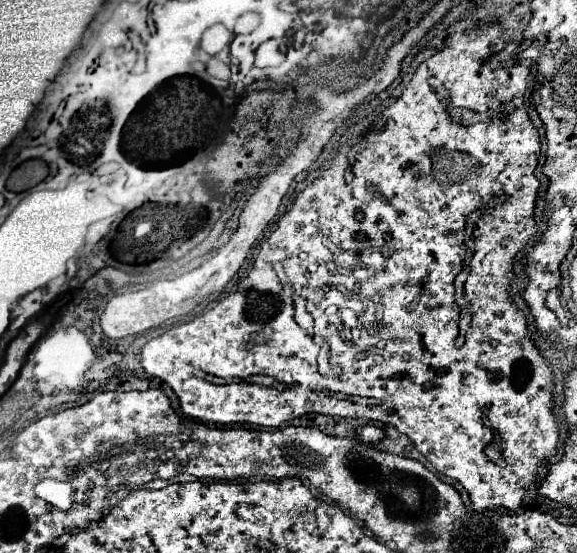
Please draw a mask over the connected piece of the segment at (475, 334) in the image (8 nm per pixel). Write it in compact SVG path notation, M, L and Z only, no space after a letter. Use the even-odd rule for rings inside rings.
M481 24L481 28L475 30L475 32L467 32L463 36L461 34L453 36L443 46L443 50L439 54L435 54L433 58L425 60L417 68L417 72L413 74L413 78L411 78L409 86L405 88L403 96L395 104L391 104L385 112L381 113L381 121L386 121L385 125L389 121L389 124L387 124L387 128L383 126L383 130L379 134L369 134L367 136L365 150L361 154L357 154L357 164L353 166L353 174L355 174L353 182L345 182L345 170L349 168L349 162L347 162L345 152L339 152L337 158L333 160L333 166L329 170L325 170L321 178L317 178L311 186L307 186L299 194L299 198L295 200L293 208L281 218L277 230L261 244L253 270L239 284L239 290L243 290L243 294L241 292L235 292L235 294L223 298L215 308L207 310L205 314L201 314L199 318L195 318L193 322L187 322L183 326L177 326L177 328L173 328L169 332L165 332L165 334L149 340L143 346L143 350L141 350L141 362L143 362L145 372L151 374L151 376L157 376L157 378L163 378L165 382L169 382L167 380L169 378L169 370L175 370L175 368L191 368L191 370L193 368L199 368L199 370L203 370L207 374L213 374L215 372L215 376L231 376L231 374L225 374L225 368L235 366L241 360L241 356L245 356L249 352L247 346L249 346L251 338L255 338L265 328L267 320L270 320L268 324L271 327L271 322L273 322L273 334L271 334L271 340L265 344L263 354L267 354L267 356L271 354L271 366L263 374L271 374L275 380L279 380L283 384L303 384L303 386L311 386L315 390L323 390L325 388L325 390L333 390L333 392L341 392L341 394L349 394L349 396L377 398L377 400L381 400L381 404L363 406L363 404L355 404L351 400L337 400L335 396L327 396L325 392L316 392L309 390L309 388L300 388L300 385L285 388L285 390L277 390L277 388L271 388L271 386L259 386L259 384L247 384L247 382L235 382L235 384L221 384L219 386L219 384L211 384L207 380L201 380L197 376L183 376L181 380L175 380L175 384L171 380L169 386L179 396L181 410L187 416L193 416L197 420L211 422L211 424L257 424L257 426L265 426L265 428L279 428L285 422L289 422L293 418L299 418L299 416L307 413L329 414L329 416L343 416L343 418L379 420L383 424L395 426L401 434L409 436L411 442L415 444L415 448L433 464L433 468L439 474L445 474L445 476L455 478L457 482L461 482L465 486L465 490L469 492L471 504L473 504L475 510L481 512L481 510L491 508L491 506L503 506L503 508L507 508L511 512L517 512L519 510L519 506L521 506L527 490L537 480L539 468L549 458L555 456L555 446L559 442L559 426L557 426L557 418L553 414L553 390L555 390L553 370L549 368L549 364L547 364L545 356L541 354L541 350L531 340L531 334L529 334L529 328L527 328L527 318L521 314L521 310L511 300L511 296L515 298L524 290L529 280L528 277L526 279L526 275L522 275L522 270L520 275L520 272L518 272L519 267L514 267L515 270L513 270L513 264L517 260L520 266L520 257L525 257L522 256L522 253L526 255L528 250L534 246L544 231L546 231L547 216L549 216L549 207L546 207L545 218L541 222L541 225L537 226L537 230L535 230L535 198L537 198L537 190L541 186L539 178L535 176L535 168L537 168L537 160L539 160L541 142L539 142L537 128L533 126L533 122L529 120L529 116L525 112L523 95L525 94L525 88L527 88L527 74L529 74L529 70L523 68L523 66L519 66L519 64L515 64L517 46L519 46L519 40L515 42L511 38L503 38L501 32L499 32L499 28L493 28L489 24ZM276 263L282 264L287 280L291 282L293 290L298 295L315 294L315 308L311 308L311 302L307 306L309 312L311 312L311 316L315 318L315 336L317 336L317 342L321 342L321 340L327 340L329 342L329 346L331 346L331 364L333 366L339 366L343 370L343 376L341 378L325 378L323 380L323 376L317 372L319 346L313 346L313 336L307 334L295 321L294 300L292 297L283 296L283 286L281 286L281 282L277 278L277 273L273 269Z

